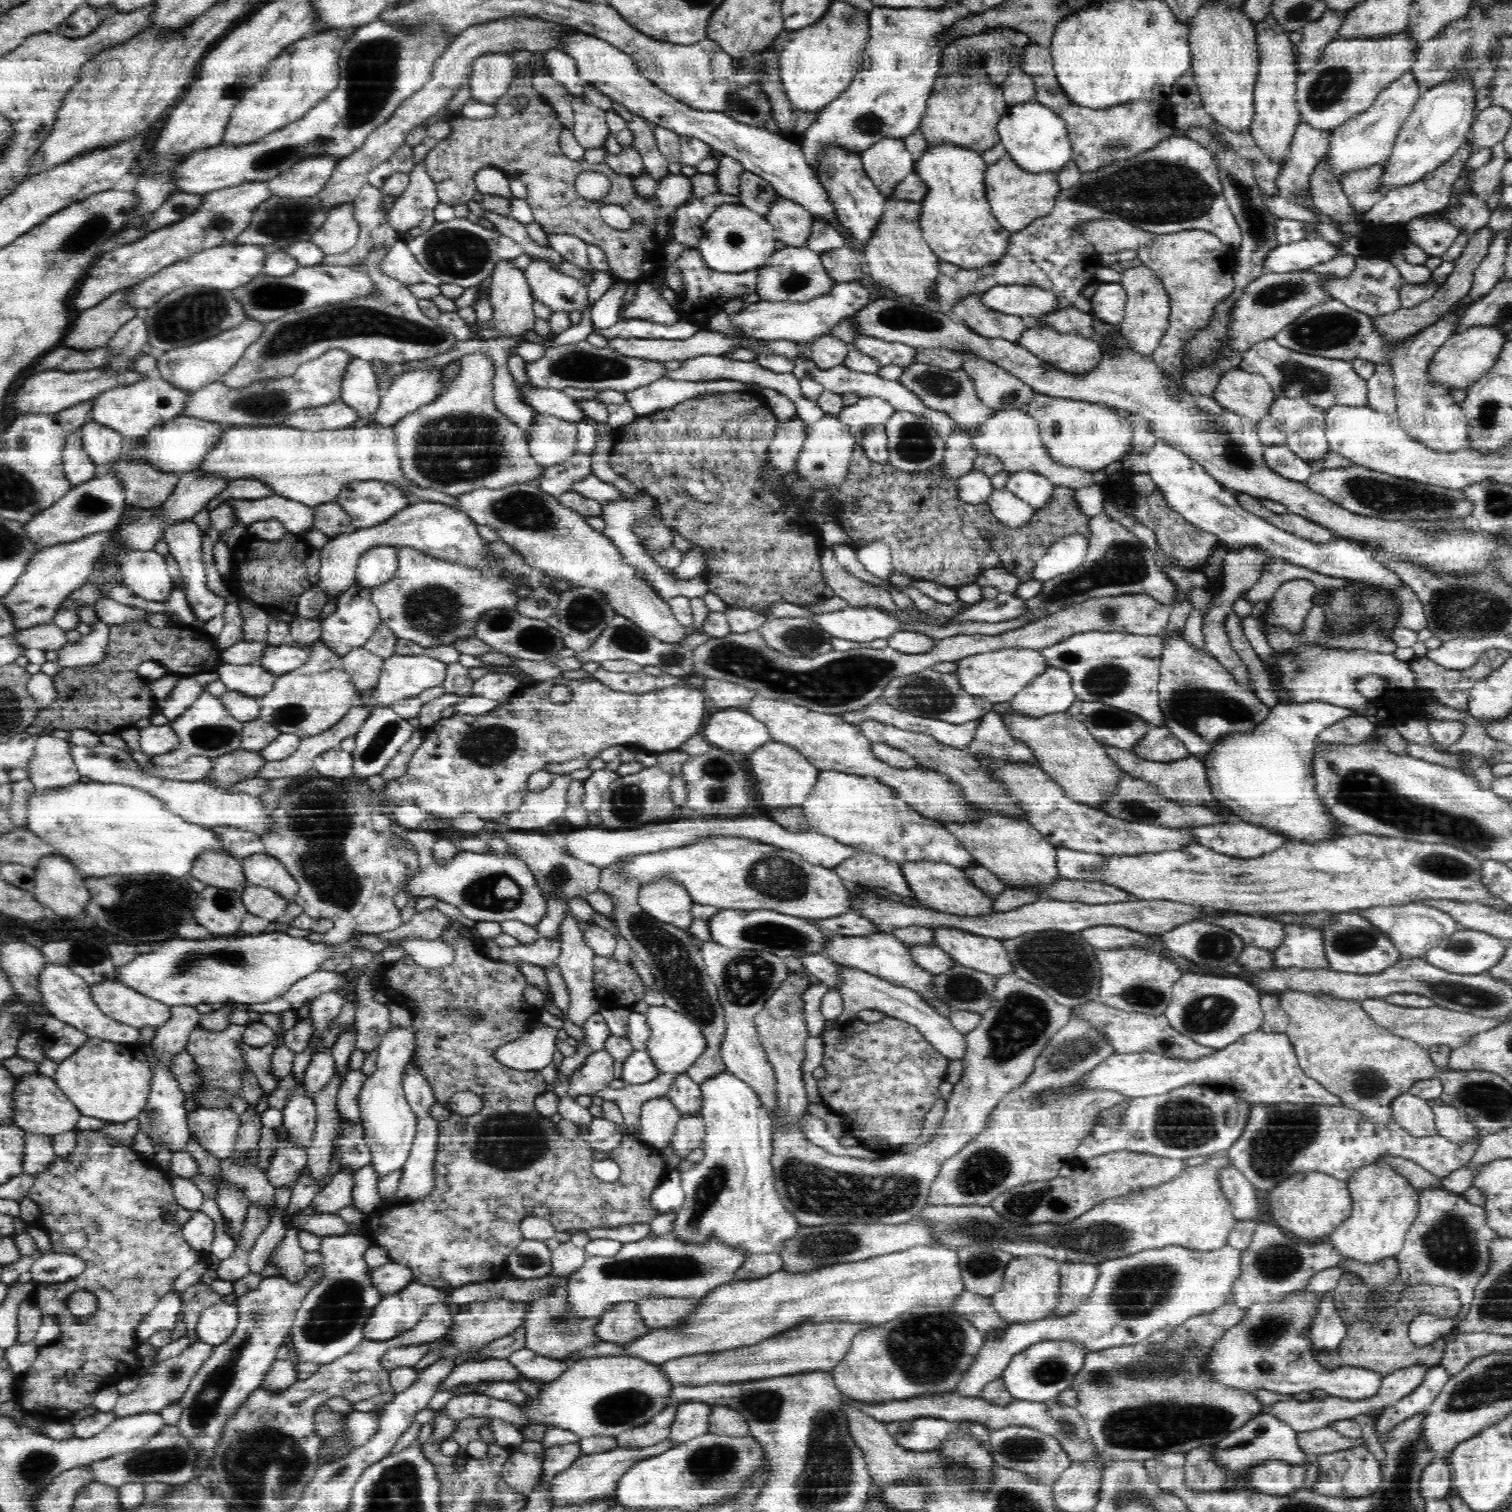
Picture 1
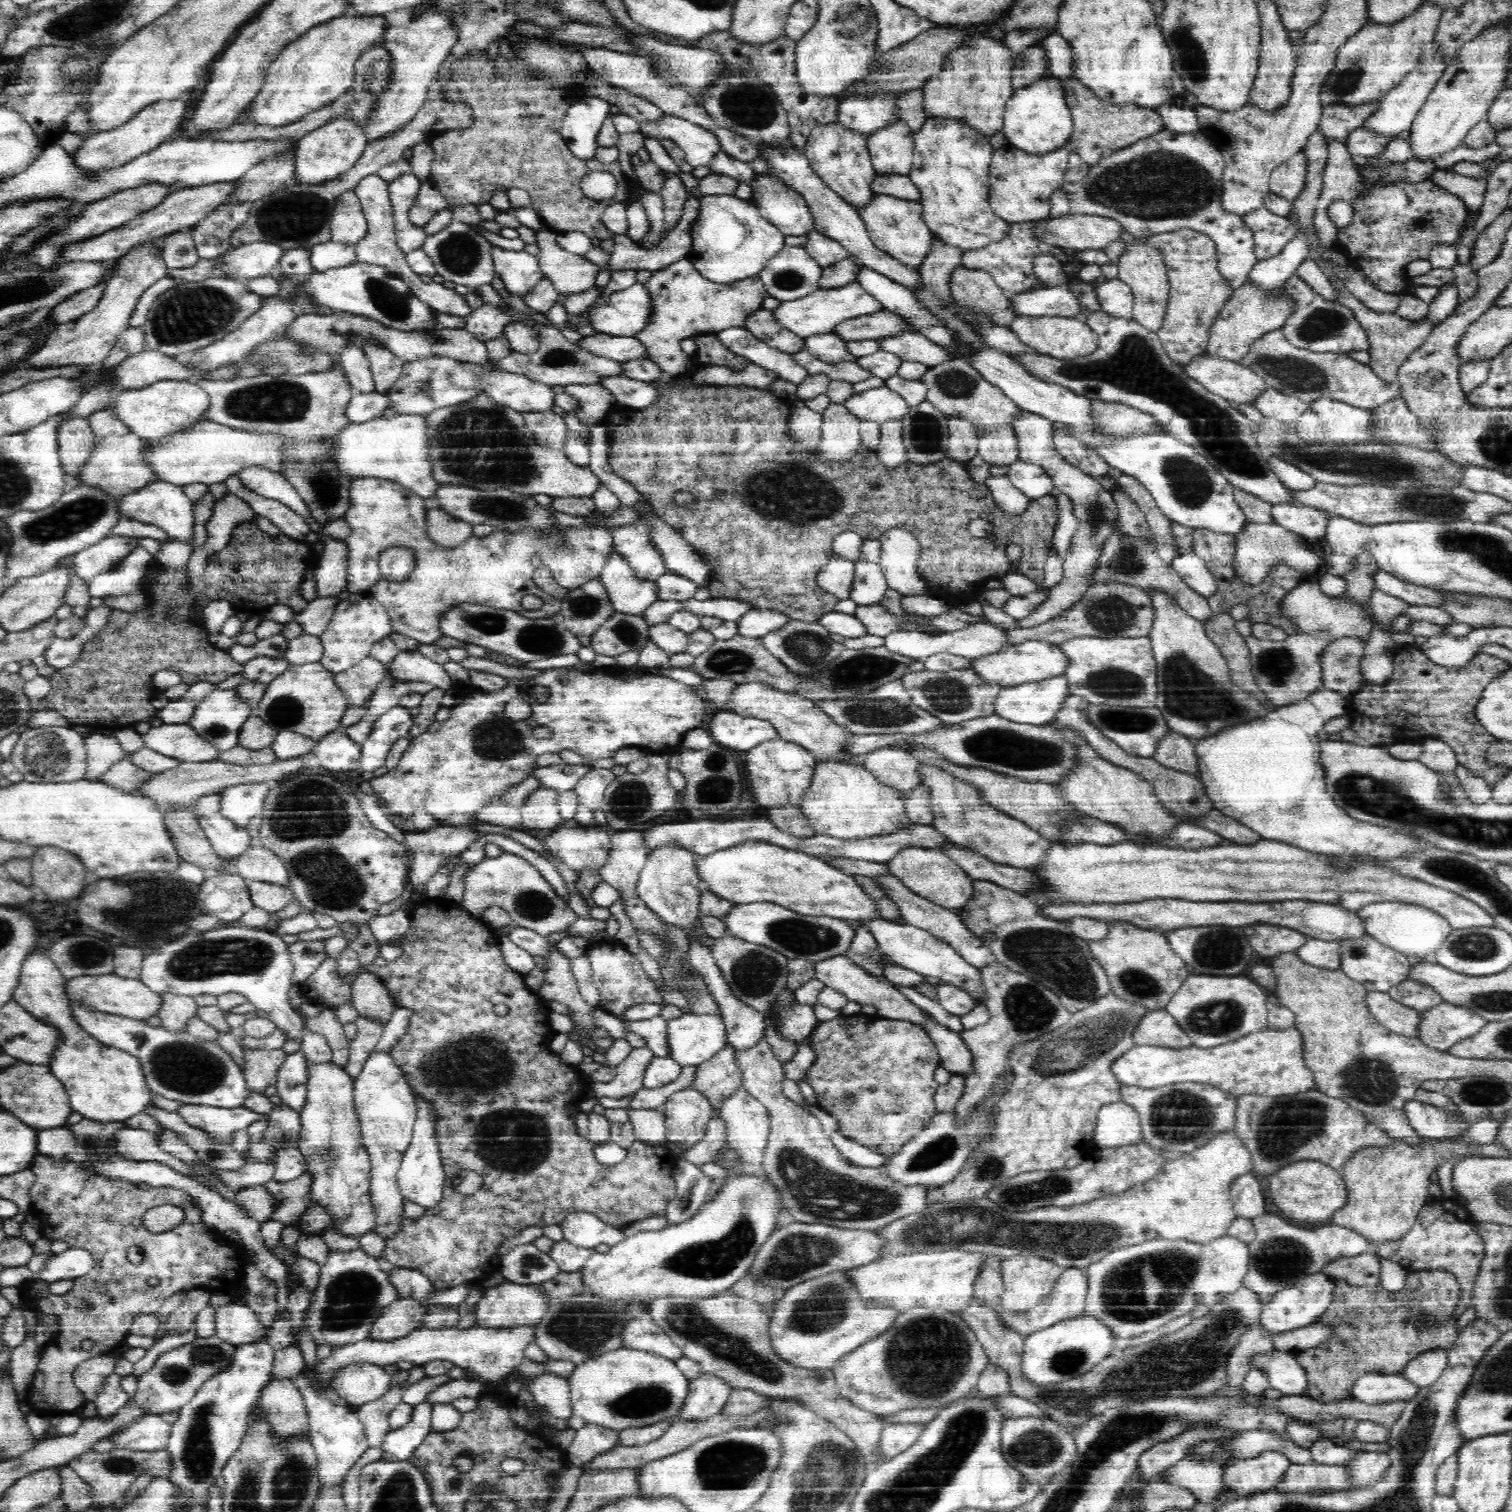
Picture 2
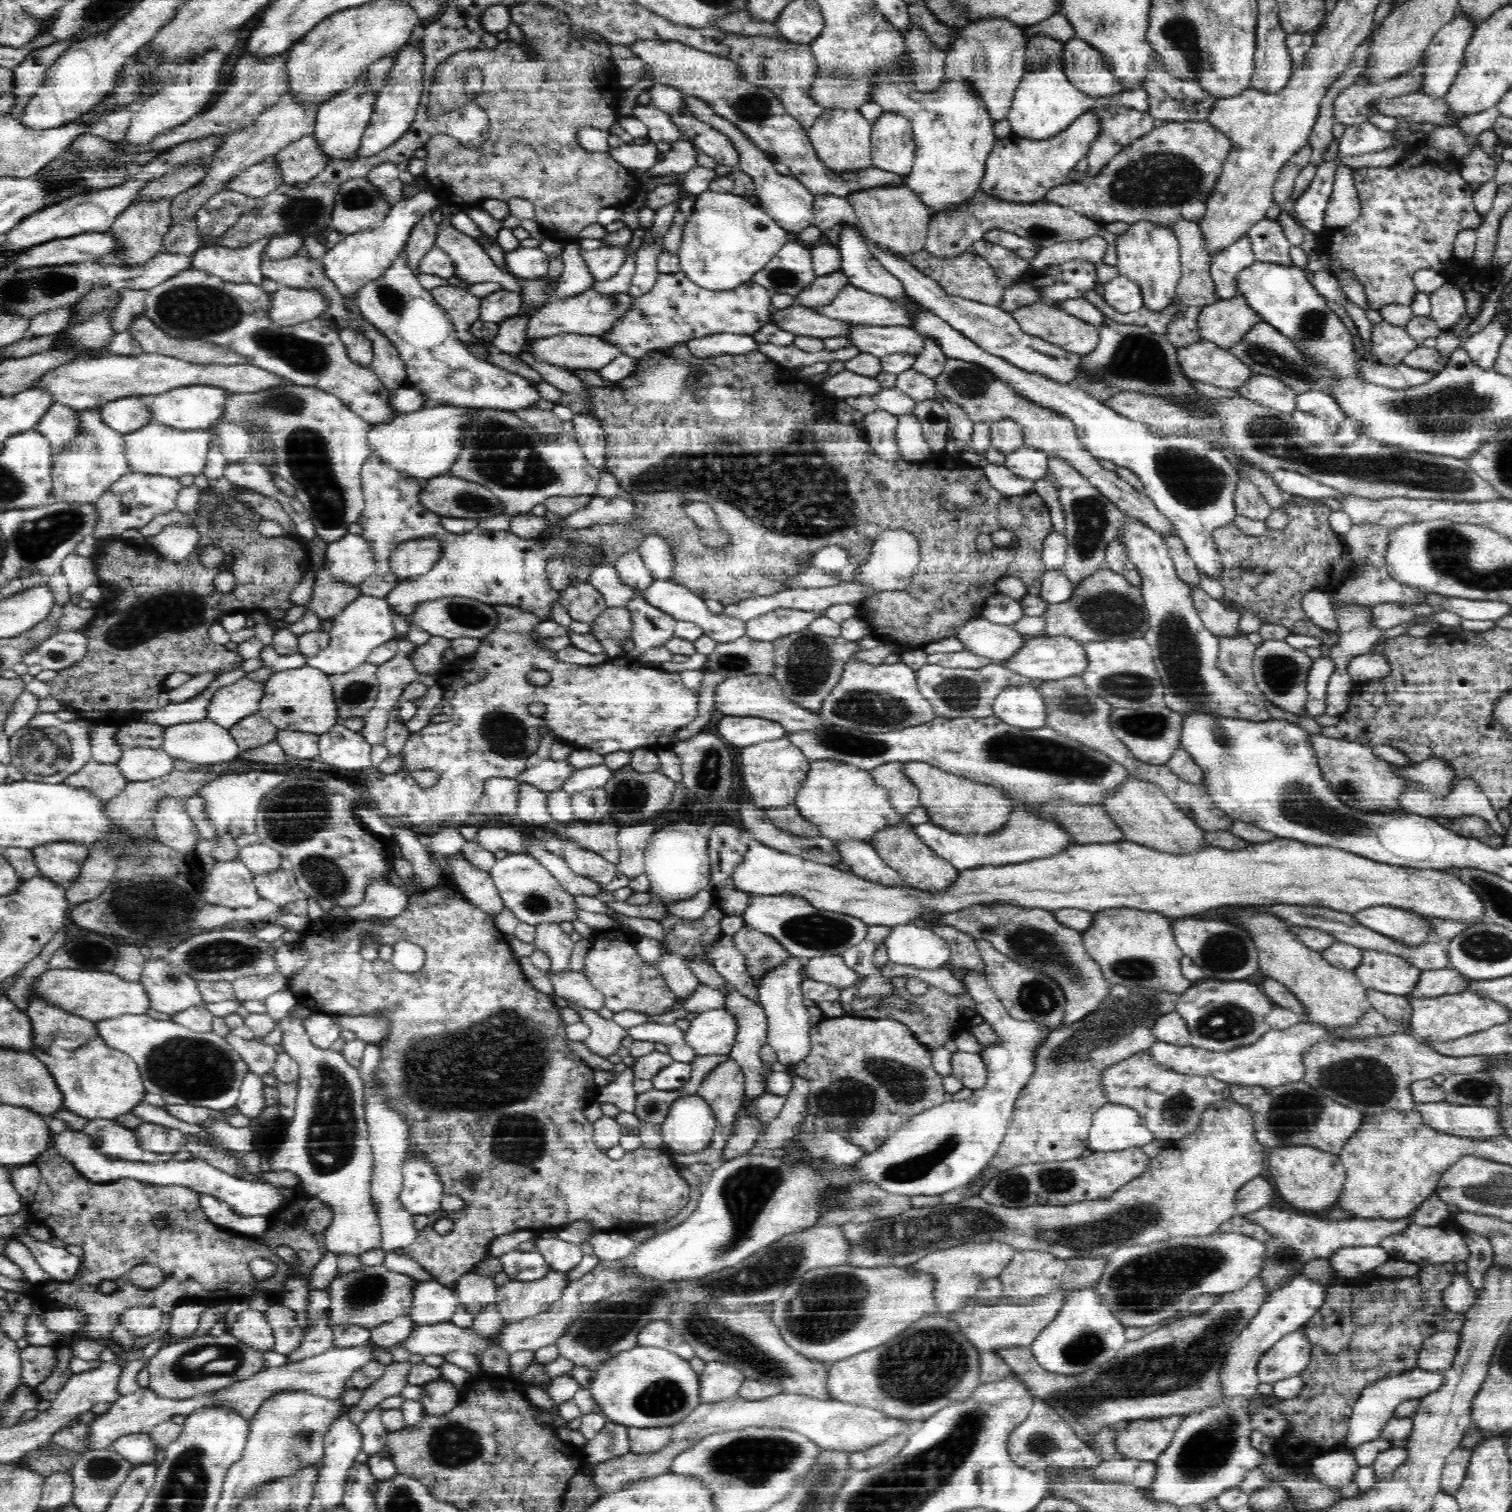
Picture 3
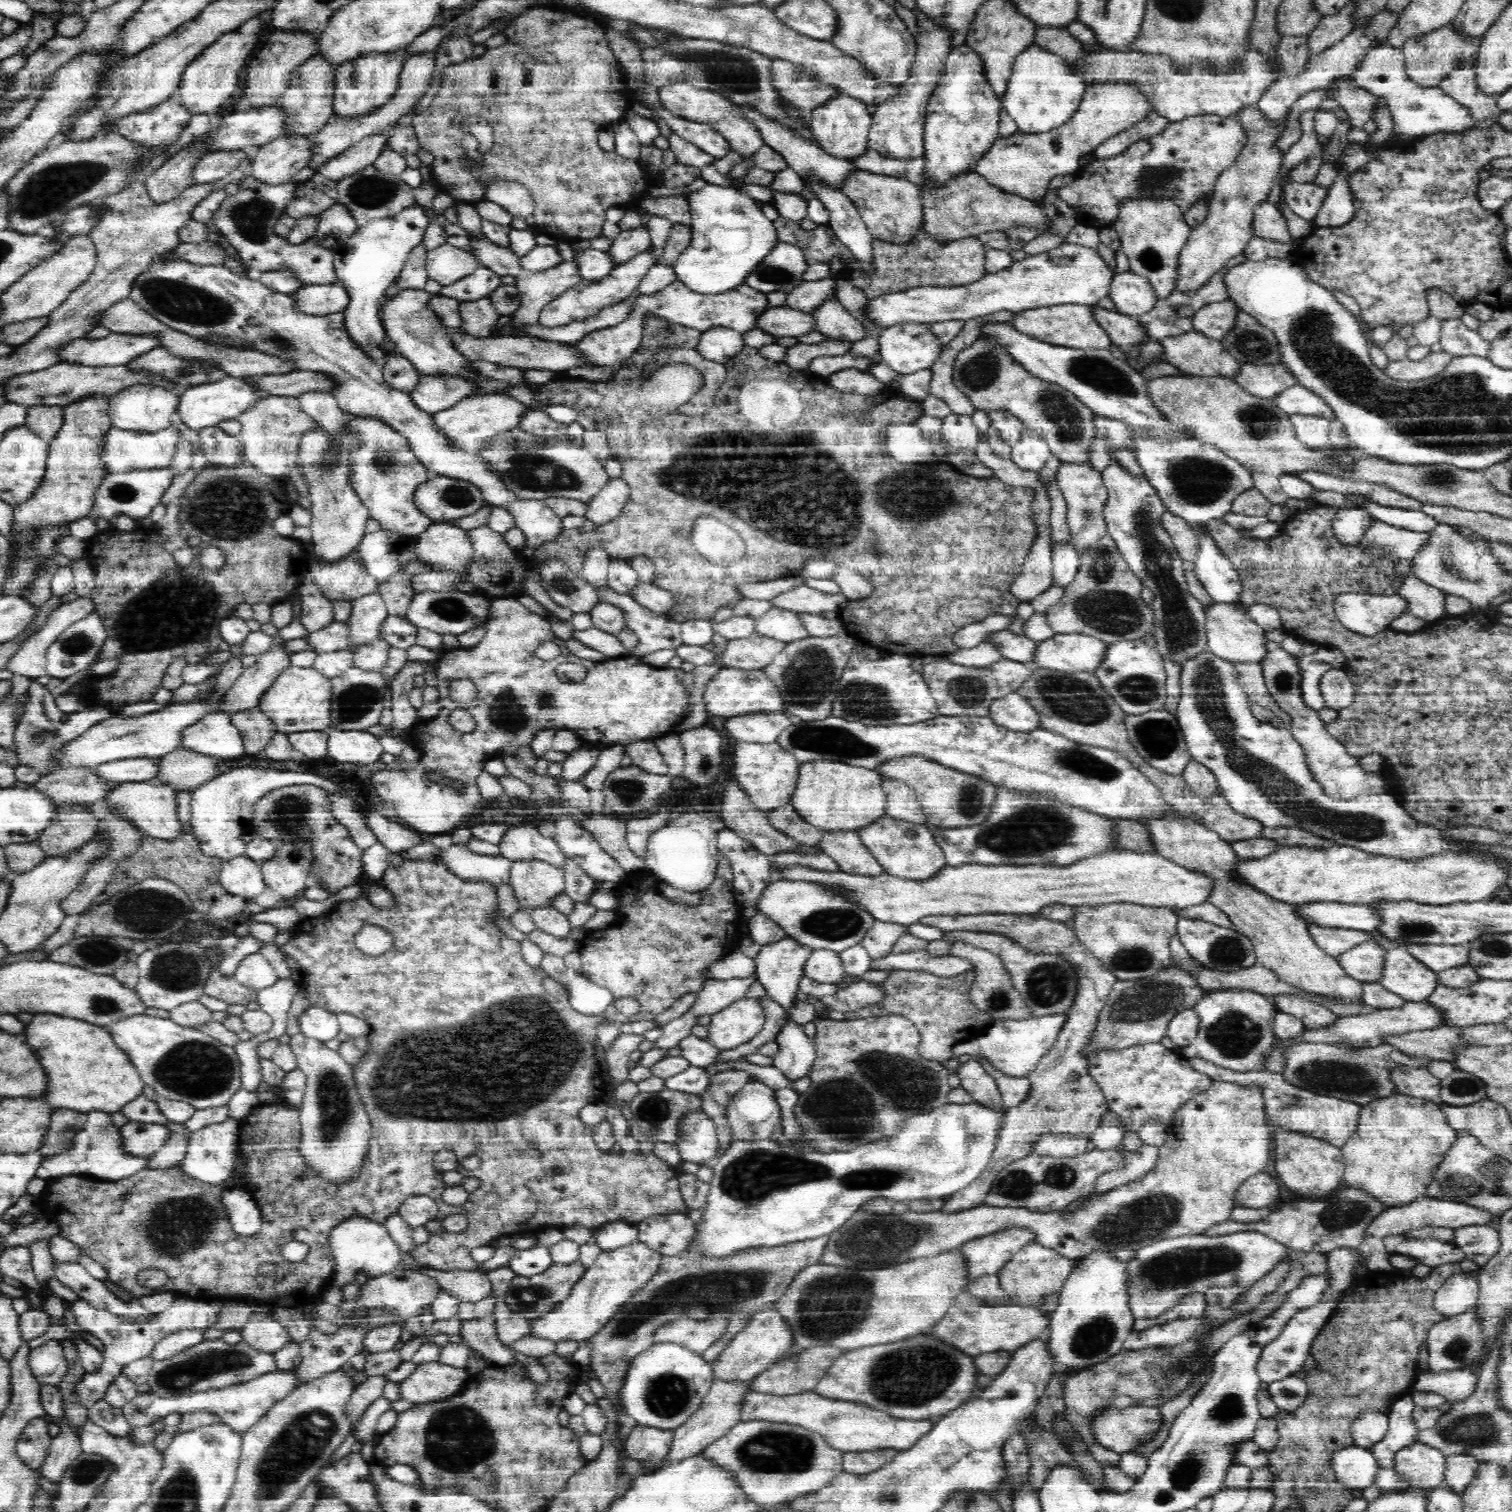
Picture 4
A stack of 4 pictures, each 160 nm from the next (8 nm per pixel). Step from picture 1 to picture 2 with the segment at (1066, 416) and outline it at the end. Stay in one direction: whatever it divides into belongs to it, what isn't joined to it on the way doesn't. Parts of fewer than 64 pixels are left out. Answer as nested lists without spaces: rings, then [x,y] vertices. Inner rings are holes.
[[[1091,400],[1091,414],[1094,415],[1094,425],[1098,423],[1100,433],[1110,437],[1168,432],[1168,428],[1159,424],[1154,415],[1127,403]]]

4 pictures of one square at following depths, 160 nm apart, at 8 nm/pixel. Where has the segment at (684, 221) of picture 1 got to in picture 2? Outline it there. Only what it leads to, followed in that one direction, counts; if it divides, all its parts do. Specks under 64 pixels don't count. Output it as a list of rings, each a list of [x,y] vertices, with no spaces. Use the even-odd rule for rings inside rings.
[[[689,196],[688,200],[683,204],[682,214],[679,216],[680,220],[678,220],[676,226],[664,236],[664,240],[661,240],[651,249],[639,246],[637,241],[632,240],[627,234],[612,233],[612,237],[614,237],[614,251],[606,266],[611,271],[634,269],[636,271],[646,270],[654,272],[683,260],[689,251],[692,250],[692,236],[690,236],[689,230],[697,216],[698,210],[698,199],[694,198],[694,196]]]

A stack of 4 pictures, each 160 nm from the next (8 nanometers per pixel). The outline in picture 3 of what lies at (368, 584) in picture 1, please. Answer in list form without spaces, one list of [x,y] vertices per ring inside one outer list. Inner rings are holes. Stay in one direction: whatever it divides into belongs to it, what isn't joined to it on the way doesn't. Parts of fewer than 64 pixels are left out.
[[[435,536],[401,543],[389,557],[389,571],[400,582],[418,578],[439,564],[447,546]]]

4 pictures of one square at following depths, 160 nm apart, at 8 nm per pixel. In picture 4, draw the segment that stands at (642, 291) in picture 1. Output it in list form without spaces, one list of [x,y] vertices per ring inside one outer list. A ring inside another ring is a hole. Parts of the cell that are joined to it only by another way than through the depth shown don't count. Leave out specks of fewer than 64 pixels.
[[[648,248],[632,260],[614,266],[610,274],[604,276],[604,278],[578,281],[572,288],[566,289],[558,295],[558,298],[552,299],[544,306],[537,322],[546,327],[557,328],[558,326],[571,324],[571,322],[578,322],[578,320],[586,320],[590,316],[596,316],[603,308],[631,297],[631,294],[638,288],[640,281],[654,263],[656,263],[656,260],[651,253],[651,248]]]

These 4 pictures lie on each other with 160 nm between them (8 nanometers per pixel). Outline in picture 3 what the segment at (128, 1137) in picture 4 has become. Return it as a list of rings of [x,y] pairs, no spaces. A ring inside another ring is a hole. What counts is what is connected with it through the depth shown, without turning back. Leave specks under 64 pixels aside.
[[[143,1122],[133,1130],[140,1147],[158,1153],[178,1153],[185,1148],[186,1139],[180,1130],[161,1124]]]

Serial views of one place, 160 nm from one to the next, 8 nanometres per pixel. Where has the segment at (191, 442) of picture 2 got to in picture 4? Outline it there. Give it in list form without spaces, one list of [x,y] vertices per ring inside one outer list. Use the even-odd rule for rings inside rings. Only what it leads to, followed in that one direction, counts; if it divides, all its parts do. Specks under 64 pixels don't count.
[[[174,424],[168,429],[160,429],[155,433],[122,430],[120,427],[112,426],[110,430],[105,432],[105,438],[101,444],[101,451],[99,452],[101,466],[108,473],[168,468],[172,464],[172,458],[174,458],[176,450],[178,450],[181,439],[182,435],[174,427]]]

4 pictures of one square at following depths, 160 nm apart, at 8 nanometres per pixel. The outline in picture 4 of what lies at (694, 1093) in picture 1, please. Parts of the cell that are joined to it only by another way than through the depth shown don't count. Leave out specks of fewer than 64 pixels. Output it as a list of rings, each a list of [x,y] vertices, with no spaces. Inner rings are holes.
[[[690,1112],[680,1122],[680,1140],[676,1142],[682,1163],[685,1161],[706,1164],[720,1156],[720,1142],[714,1121],[704,1113]]]

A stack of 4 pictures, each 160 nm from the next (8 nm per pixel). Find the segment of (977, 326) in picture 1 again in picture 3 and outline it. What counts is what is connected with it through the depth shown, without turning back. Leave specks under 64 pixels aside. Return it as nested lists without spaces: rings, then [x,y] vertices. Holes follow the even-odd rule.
[[[881,245],[877,247],[877,250],[883,250],[883,252],[888,252],[891,256],[896,257],[897,260],[904,260],[907,264],[912,264],[917,272],[936,281],[936,284],[940,285],[940,288],[949,295],[997,307],[1002,302],[1005,285],[997,284],[998,278],[994,269],[988,264],[987,259],[980,258],[976,251],[969,249],[952,257],[940,257],[940,255],[932,255],[926,247],[914,254],[899,254],[898,251],[891,250],[891,247]]]

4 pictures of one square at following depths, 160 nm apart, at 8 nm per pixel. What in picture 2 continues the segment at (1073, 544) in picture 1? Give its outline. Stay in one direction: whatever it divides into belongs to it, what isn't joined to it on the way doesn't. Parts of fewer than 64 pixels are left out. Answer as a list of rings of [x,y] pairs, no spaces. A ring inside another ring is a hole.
[[[1056,488],[1050,494],[1056,497],[1059,514],[1058,525],[1054,530],[1052,547],[1056,551],[1056,555],[1062,561],[1065,561],[1071,554],[1074,535],[1079,528],[1079,520],[1074,515],[1074,503],[1072,503],[1072,500],[1066,494]]]

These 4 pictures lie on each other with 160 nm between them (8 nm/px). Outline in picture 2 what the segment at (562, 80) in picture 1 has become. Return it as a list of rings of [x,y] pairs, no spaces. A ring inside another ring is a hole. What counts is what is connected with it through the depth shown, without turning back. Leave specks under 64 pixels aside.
[[[588,98],[578,102],[568,110],[568,117],[563,120],[564,142],[571,153],[582,159],[592,159],[595,155],[598,131],[609,118],[608,104],[598,98]]]

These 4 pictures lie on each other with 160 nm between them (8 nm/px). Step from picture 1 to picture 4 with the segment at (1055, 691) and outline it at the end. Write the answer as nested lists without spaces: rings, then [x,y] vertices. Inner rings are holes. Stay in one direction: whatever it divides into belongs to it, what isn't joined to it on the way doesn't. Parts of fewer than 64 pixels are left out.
[[[1013,692],[992,701],[989,717],[997,725],[1018,732],[1028,732],[1040,727],[1040,717],[1028,700]]]

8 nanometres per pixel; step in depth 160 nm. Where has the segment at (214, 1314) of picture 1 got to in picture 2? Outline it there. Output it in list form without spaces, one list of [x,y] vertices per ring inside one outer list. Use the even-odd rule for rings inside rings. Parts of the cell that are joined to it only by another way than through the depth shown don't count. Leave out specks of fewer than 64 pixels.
[[[229,1302],[216,1309],[215,1337],[234,1345],[254,1344],[268,1334],[257,1312],[246,1304]]]

